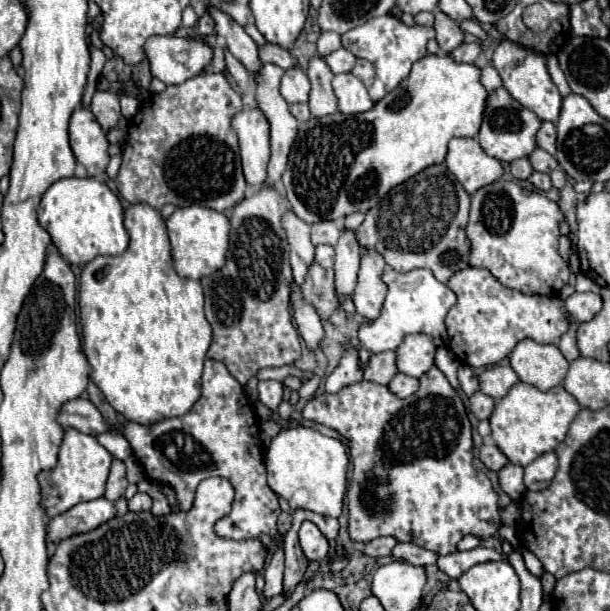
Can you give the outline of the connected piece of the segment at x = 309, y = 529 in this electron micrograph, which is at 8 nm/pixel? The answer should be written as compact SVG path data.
M305 522L299 530L299 544L309 562L321 562L329 554L329 542L313 522Z

